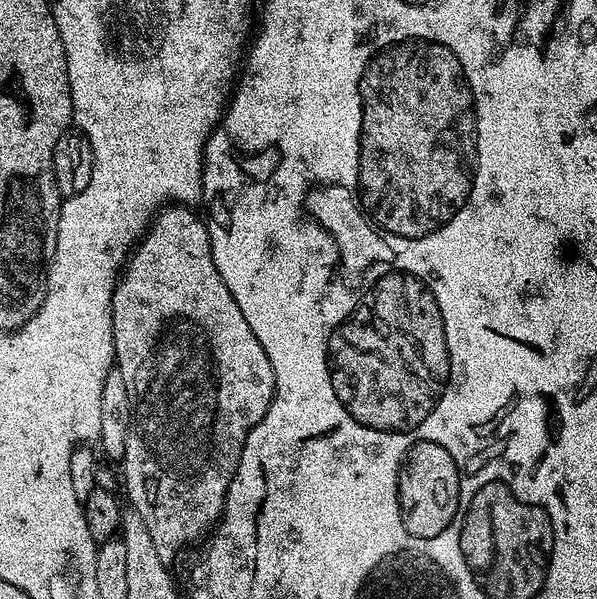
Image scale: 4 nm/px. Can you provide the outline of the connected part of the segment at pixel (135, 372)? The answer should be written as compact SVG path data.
M168 206L163 209L148 225L148 231L140 237L132 249L112 295L112 333L114 334L115 367L126 378L126 387L130 390L130 406L132 421L130 434L126 438L126 450L122 461L122 484L128 490L127 500L132 509L142 514L142 522L146 522L146 530L150 530L150 538L154 538L154 546L165 562L172 559L183 550L187 544L195 540L203 541L215 529L224 515L224 499L232 481L232 475L242 454L242 446L254 426L262 422L270 402L276 396L276 379L270 366L270 358L266 358L266 350L258 338L254 338L254 330L250 330L250 322L242 310L238 310L238 302L234 302L234 294L226 290L226 282L222 282L222 274L218 274L218 266L214 266L212 243L208 233L207 223L192 213L188 206Z

